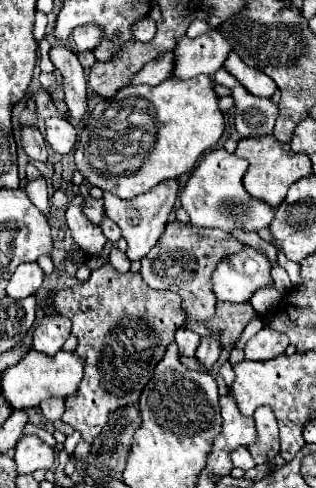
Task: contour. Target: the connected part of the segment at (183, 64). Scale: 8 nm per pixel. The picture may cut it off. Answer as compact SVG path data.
M212 28L212 32L200 34L196 38L182 36L174 50L176 56L174 76L182 80L200 74L214 76L222 68L230 50L232 46L228 44L228 40L222 36L218 28Z

